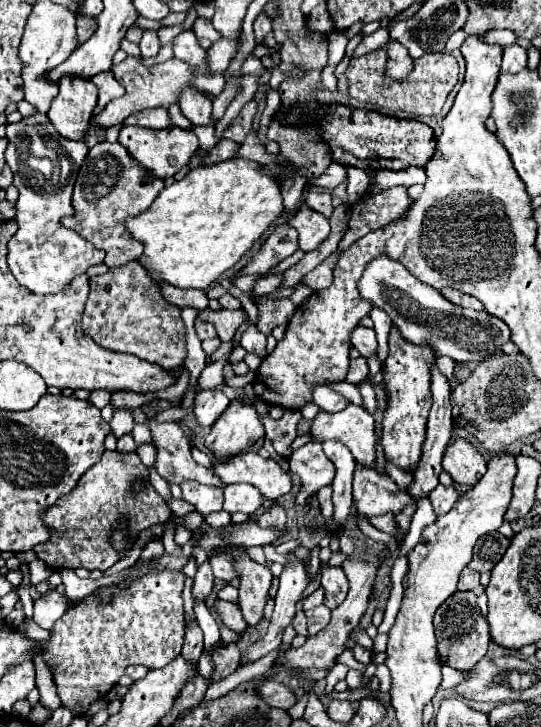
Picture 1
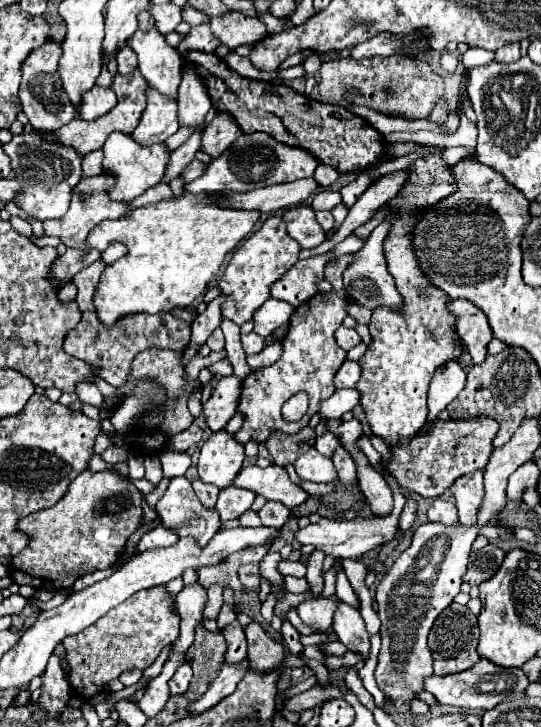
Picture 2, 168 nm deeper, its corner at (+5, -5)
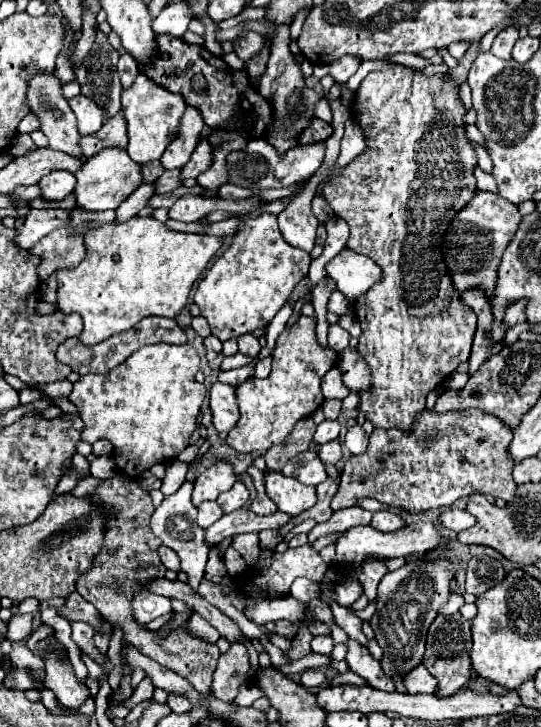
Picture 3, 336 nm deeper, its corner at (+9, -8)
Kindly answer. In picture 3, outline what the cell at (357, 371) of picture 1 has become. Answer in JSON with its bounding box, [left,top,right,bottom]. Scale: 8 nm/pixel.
[322,367,350,399]

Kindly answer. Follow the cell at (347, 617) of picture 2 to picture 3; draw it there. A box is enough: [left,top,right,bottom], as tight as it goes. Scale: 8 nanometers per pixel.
[346,639,394,691]

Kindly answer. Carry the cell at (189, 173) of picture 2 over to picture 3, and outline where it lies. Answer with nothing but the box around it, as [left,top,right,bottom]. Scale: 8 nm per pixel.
[154,169,182,193]

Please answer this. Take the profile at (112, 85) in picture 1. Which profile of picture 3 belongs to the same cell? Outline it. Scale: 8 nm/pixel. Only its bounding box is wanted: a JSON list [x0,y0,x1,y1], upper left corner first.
[68,95,104,135]

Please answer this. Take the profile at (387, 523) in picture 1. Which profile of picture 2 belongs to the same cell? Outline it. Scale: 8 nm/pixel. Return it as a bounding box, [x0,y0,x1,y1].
[422,362,466,430]

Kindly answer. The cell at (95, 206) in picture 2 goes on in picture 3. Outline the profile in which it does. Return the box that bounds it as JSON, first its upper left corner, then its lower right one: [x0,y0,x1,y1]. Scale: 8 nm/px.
[14,209,70,249]

